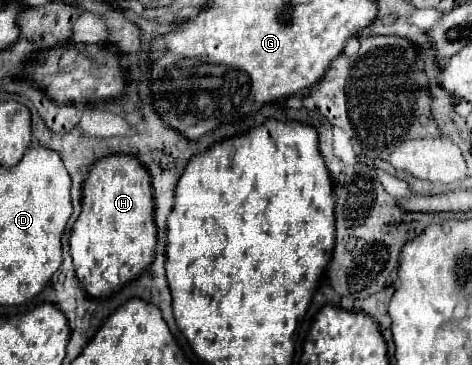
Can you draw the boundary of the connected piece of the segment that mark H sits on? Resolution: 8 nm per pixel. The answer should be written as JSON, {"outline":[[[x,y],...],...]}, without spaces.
{"outline":[[[132,155],[102,157],[90,167],[82,193],[82,213],[70,233],[78,281],[90,297],[108,299],[150,267],[154,247],[156,223],[148,169]]]}

